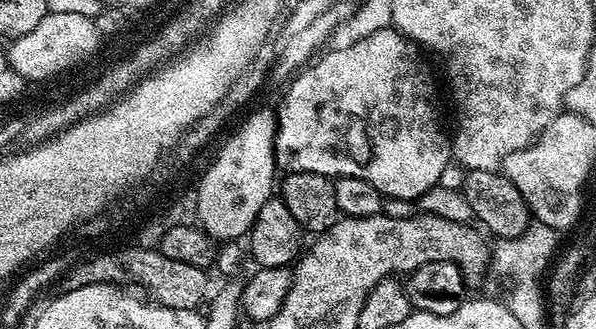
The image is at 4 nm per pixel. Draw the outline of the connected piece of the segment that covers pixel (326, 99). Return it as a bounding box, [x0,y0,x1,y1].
[273,29,451,201]

